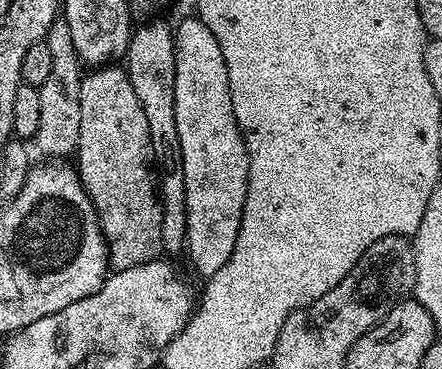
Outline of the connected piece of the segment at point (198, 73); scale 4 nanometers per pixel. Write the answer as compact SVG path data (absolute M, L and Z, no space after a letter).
M197 17L183 19L173 27L175 37L175 84L173 85L173 101L175 102L175 116L177 117L177 133L179 134L179 152L183 158L183 176L185 177L185 205L187 206L187 241L185 244L185 255L191 258L191 263L203 274L210 277L221 269L229 261L233 253L233 245L237 245L237 233L241 229L241 217L245 209L245 197L247 196L247 182L249 181L249 157L247 146L243 140L241 129L237 125L237 117L233 113L233 101L229 93L229 77L225 69L225 57L221 57L221 45L217 45L217 37L209 33L209 25Z

